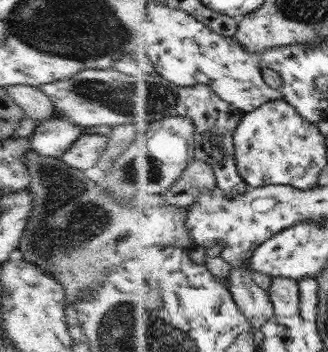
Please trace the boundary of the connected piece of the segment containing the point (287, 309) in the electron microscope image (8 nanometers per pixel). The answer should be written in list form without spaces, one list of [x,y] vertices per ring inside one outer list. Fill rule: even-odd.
[[[275,278],[269,289],[277,315],[296,315],[301,312],[301,285],[294,278]]]

